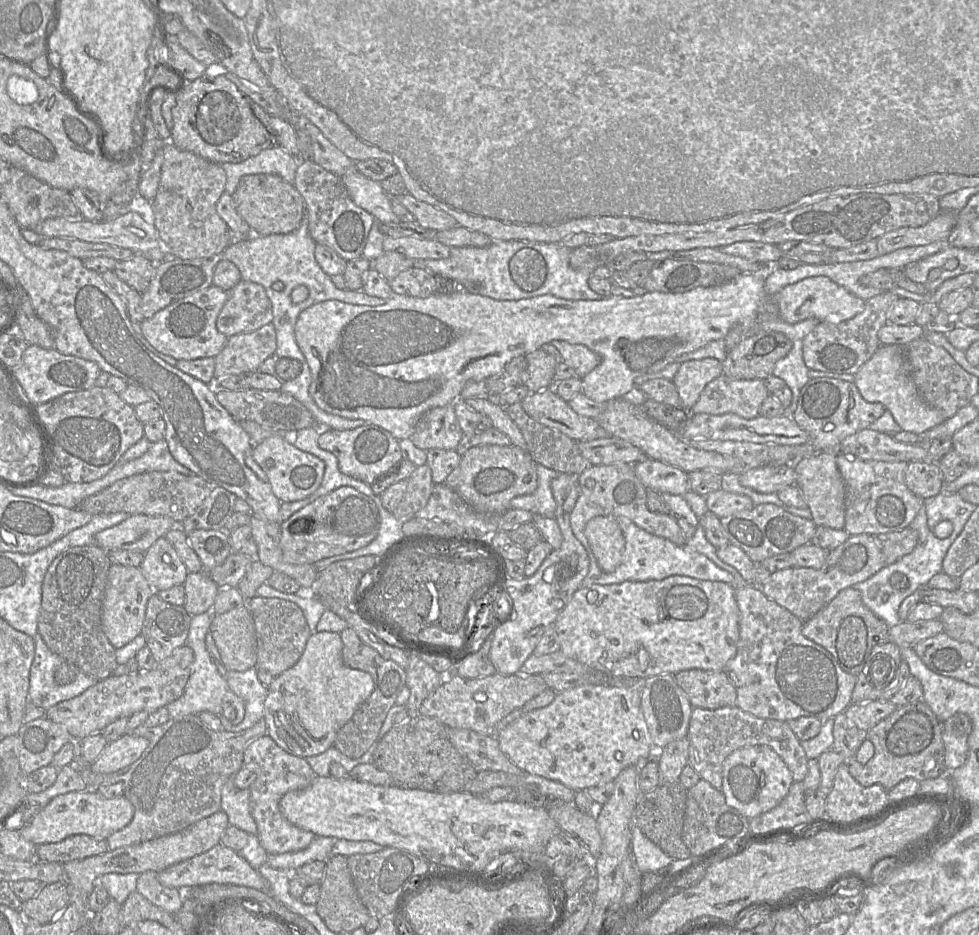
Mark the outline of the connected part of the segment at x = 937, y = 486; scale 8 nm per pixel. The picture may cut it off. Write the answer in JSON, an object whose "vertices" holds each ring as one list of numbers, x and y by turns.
{"vertices":[[908,462,904,481,908,489,922,500,936,496,945,484,936,462]]}

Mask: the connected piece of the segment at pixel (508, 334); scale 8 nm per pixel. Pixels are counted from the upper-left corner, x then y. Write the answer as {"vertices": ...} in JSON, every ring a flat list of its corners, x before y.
{"vertices":[[740,273,737,277,722,285,698,287,682,293,646,292,643,295,623,297,611,295,600,300,567,300,550,294,535,296,520,300,495,300,480,294,470,293,462,288,456,288,452,293,434,293,427,298,416,298,404,295,394,295,380,306,355,305,338,300,327,300,316,303,303,310,295,323,294,336,311,372,309,394,316,405,323,411,350,420,364,420,366,424,379,426,388,431,395,439,411,439,412,433,420,418,430,409,443,407,454,403,469,381,486,380,499,373,513,358,526,356,553,340,566,341,570,344,582,344,601,357,600,364,581,379,581,393,600,403,624,397,633,387,634,379,646,374,656,373,668,364,685,354,695,351,709,342,723,339,735,324,742,325,744,338,754,327,757,316,765,309,768,297,764,291,764,281,752,273]]}

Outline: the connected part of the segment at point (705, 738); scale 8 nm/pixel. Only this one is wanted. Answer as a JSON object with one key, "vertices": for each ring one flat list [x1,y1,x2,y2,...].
{"vertices":[[722,707,714,710,693,708,689,729,688,764,702,780,722,791,722,769,725,759,735,750,754,745,767,745,784,761,794,782,803,782,808,774,808,758,799,739,788,722,757,718,738,707]]}

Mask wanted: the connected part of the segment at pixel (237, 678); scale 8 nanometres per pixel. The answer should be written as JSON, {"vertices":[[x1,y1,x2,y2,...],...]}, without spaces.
{"vertices":[[253,667,246,671,227,671,226,673,225,678,230,689,243,701,245,708,243,720,237,725,227,720,223,713,217,716,227,732,244,731,263,718,268,688,260,682,257,670]]}

